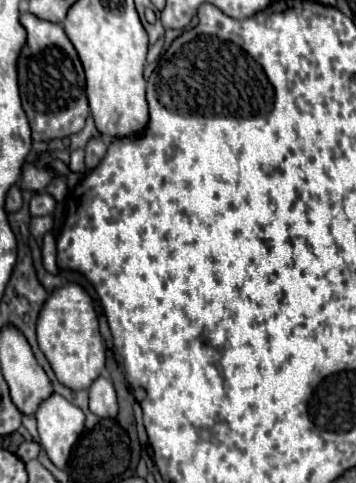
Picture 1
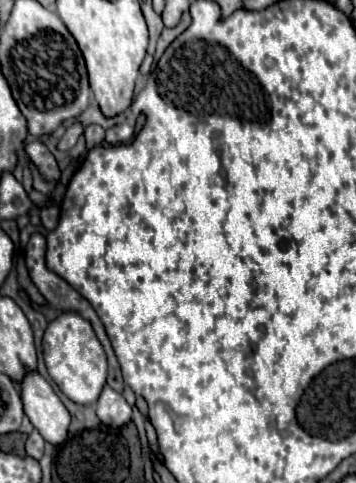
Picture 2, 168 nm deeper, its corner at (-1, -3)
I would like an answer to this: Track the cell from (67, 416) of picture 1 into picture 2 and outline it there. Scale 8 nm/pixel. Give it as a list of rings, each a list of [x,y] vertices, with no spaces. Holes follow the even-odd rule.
[[[31,370],[23,376],[21,400],[27,418],[47,442],[57,446],[67,438],[67,426],[71,422],[69,412],[37,370]]]

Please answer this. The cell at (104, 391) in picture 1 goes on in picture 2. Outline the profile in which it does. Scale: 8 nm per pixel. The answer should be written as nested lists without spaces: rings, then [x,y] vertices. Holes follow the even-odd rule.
[[[105,386],[97,400],[97,416],[103,424],[121,428],[131,422],[131,406],[119,392],[115,392],[111,386]]]

